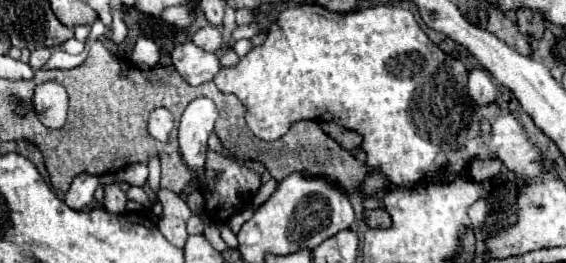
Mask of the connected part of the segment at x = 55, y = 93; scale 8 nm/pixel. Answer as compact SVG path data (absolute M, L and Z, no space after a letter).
M48 81L36 87L34 91L34 107L38 119L50 127L60 129L66 123L68 113L68 93L56 81Z

